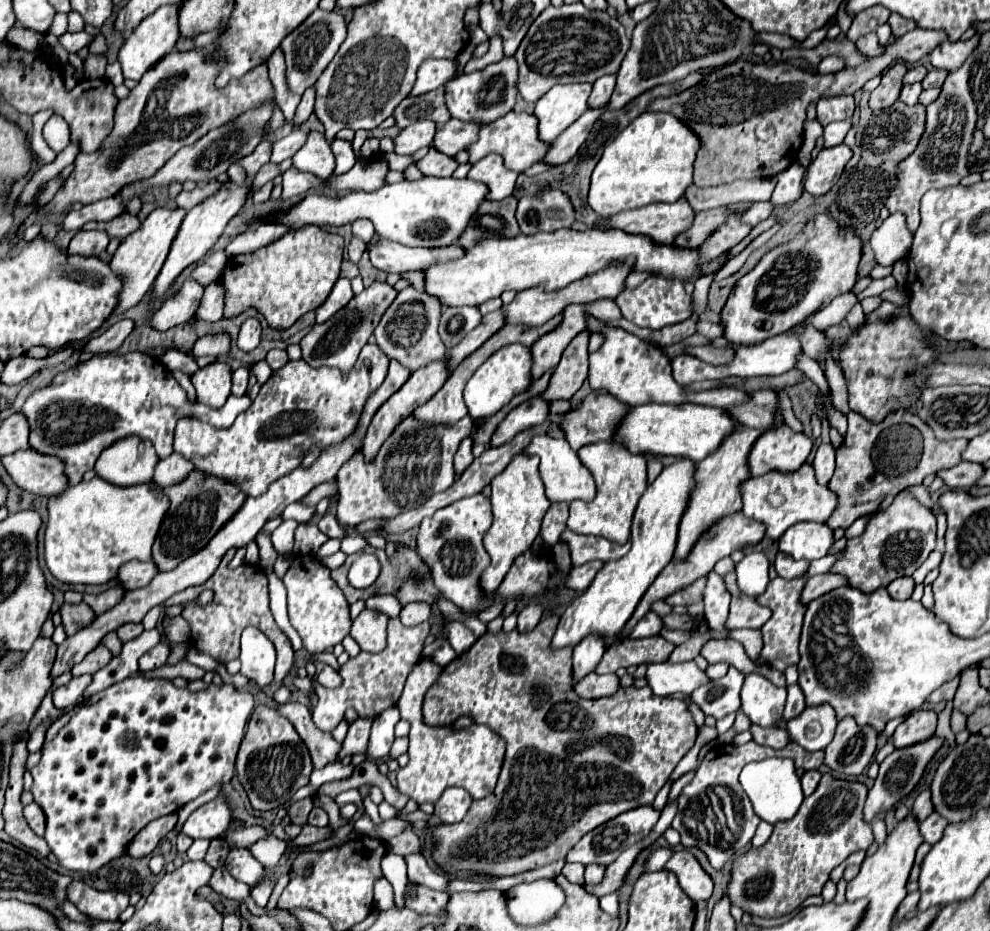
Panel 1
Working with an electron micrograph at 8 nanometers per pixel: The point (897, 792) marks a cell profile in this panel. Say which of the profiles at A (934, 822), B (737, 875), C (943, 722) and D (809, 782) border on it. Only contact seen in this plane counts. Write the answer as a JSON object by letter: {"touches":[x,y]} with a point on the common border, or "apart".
{"A":"apart","B":{"touches":[863,808]},"C":{"touches":[940,737]},"D":"apart"}

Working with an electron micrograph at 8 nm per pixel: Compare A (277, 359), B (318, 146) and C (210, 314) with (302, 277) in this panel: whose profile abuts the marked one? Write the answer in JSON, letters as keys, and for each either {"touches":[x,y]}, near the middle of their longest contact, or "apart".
{"A":"apart","B":"apart","C":{"touches":[223,297]}}

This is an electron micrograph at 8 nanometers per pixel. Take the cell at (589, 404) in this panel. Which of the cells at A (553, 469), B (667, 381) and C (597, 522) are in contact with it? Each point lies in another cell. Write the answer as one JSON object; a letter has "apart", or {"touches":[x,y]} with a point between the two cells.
{"A":{"touches":[570,445]},"B":{"touches":[613,396]},"C":{"touches":[594,443]}}

